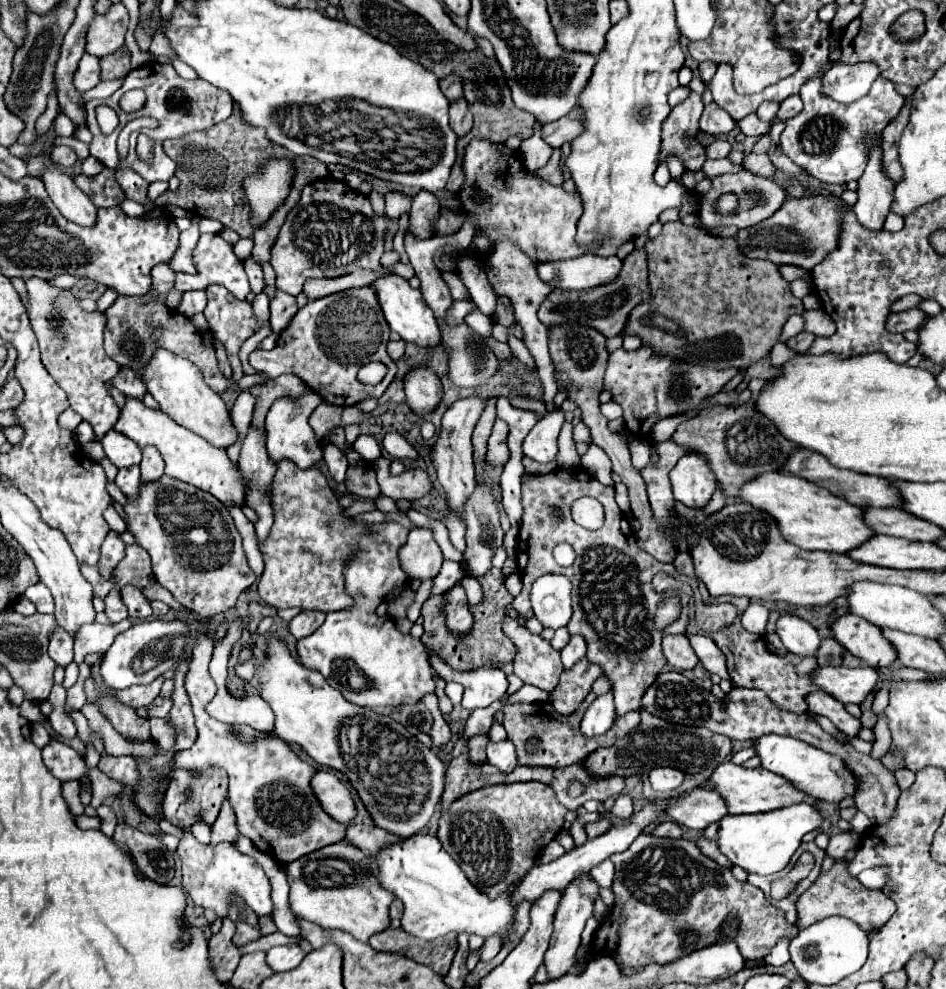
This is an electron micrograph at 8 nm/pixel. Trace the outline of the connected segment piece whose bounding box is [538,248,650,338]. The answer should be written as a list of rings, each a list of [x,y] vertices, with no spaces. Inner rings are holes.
[[[646,248],[634,250],[624,260],[624,268],[620,272],[620,278],[608,286],[600,288],[588,288],[588,290],[554,290],[540,306],[538,318],[546,326],[558,326],[564,322],[578,322],[588,324],[596,330],[600,330],[604,336],[612,338],[624,332],[626,320],[634,306],[650,300],[650,288],[648,288],[648,254]]]

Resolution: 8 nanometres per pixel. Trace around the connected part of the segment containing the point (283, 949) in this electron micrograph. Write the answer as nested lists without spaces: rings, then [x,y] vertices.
[[[290,944],[290,946],[276,946],[272,950],[268,950],[268,956],[266,956],[266,962],[268,966],[274,970],[274,972],[286,972],[286,970],[292,970],[296,968],[302,958],[306,954],[302,952],[302,948],[298,944]]]

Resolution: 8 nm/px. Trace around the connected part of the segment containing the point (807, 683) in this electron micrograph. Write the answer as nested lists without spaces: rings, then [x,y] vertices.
[[[724,595],[719,597],[720,602],[728,602],[738,608],[738,618],[733,622],[734,625],[726,628],[724,632],[706,633],[708,637],[712,636],[718,644],[718,648],[724,652],[726,656],[726,664],[728,664],[728,674],[732,676],[732,680],[742,686],[742,688],[756,688],[768,694],[768,698],[782,710],[794,712],[794,714],[804,714],[808,712],[806,708],[806,696],[810,692],[816,692],[818,688],[814,688],[814,682],[810,680],[810,672],[814,672],[814,668],[818,668],[816,658],[812,656],[794,656],[794,654],[786,654],[786,656],[776,656],[766,648],[766,640],[764,636],[756,636],[750,634],[742,628],[740,624],[740,614],[746,610],[746,606],[750,604],[748,598],[734,597]]]

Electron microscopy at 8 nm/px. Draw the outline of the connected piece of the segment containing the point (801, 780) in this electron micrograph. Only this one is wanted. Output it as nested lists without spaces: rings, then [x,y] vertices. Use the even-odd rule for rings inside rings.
[[[768,734],[768,736],[758,738],[754,748],[756,748],[758,758],[762,760],[762,766],[766,770],[788,778],[792,784],[796,784],[804,792],[812,794],[814,798],[838,804],[846,796],[856,794],[858,780],[846,768],[846,764],[842,762],[840,756],[828,754],[828,752],[824,752],[820,748],[814,748],[814,746],[802,742],[802,740],[794,740],[794,738],[786,738],[786,736],[778,736],[778,734]]]

